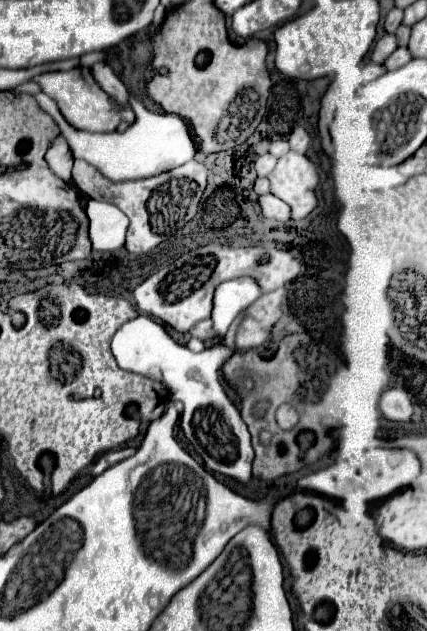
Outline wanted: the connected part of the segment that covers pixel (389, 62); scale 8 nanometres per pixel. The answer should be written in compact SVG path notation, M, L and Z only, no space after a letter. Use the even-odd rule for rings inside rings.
M397 48L397 50L383 62L383 66L385 66L387 70L395 70L395 68L401 68L403 64L407 64L409 60L411 60L409 50L407 50L407 48Z

